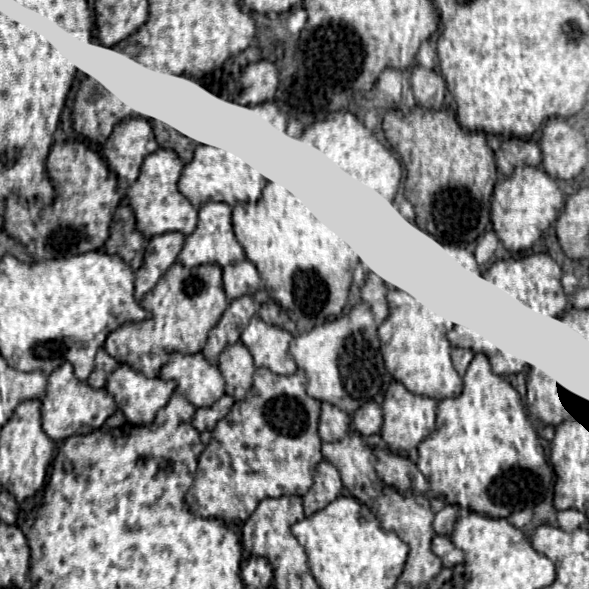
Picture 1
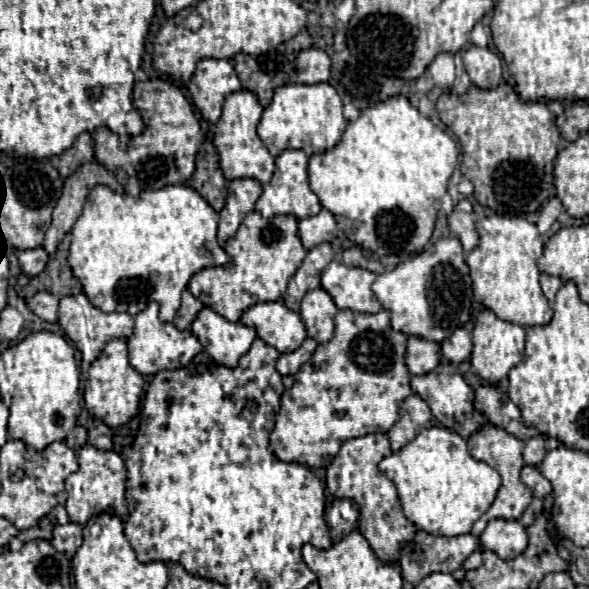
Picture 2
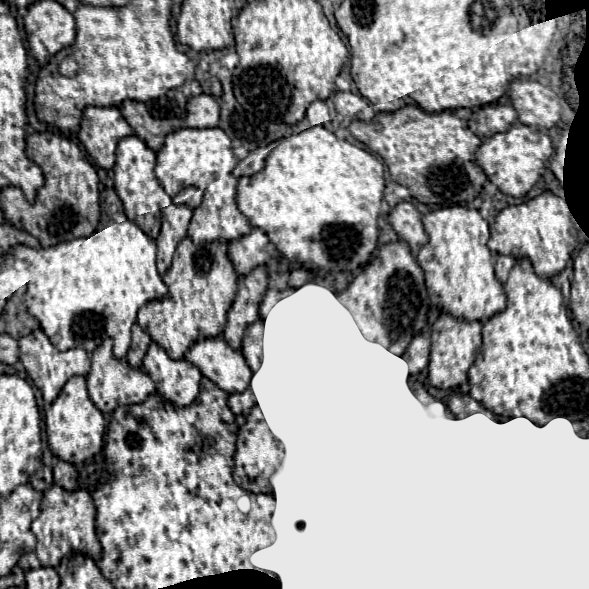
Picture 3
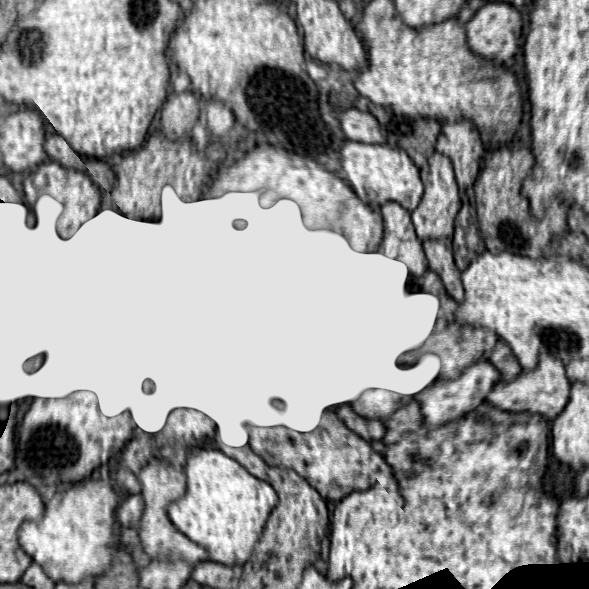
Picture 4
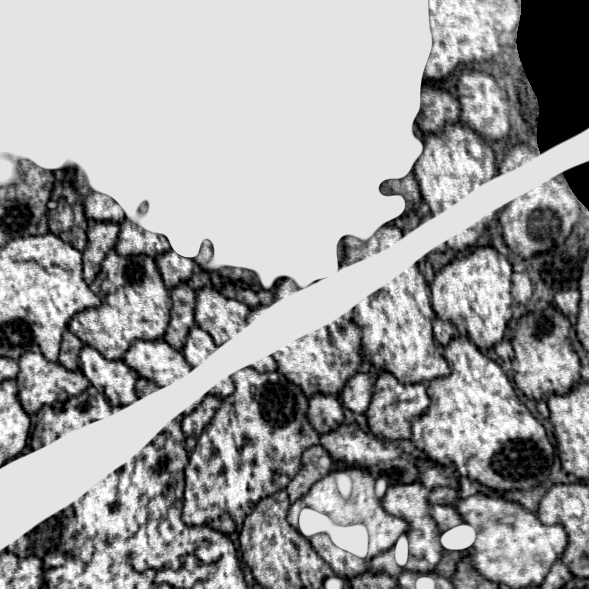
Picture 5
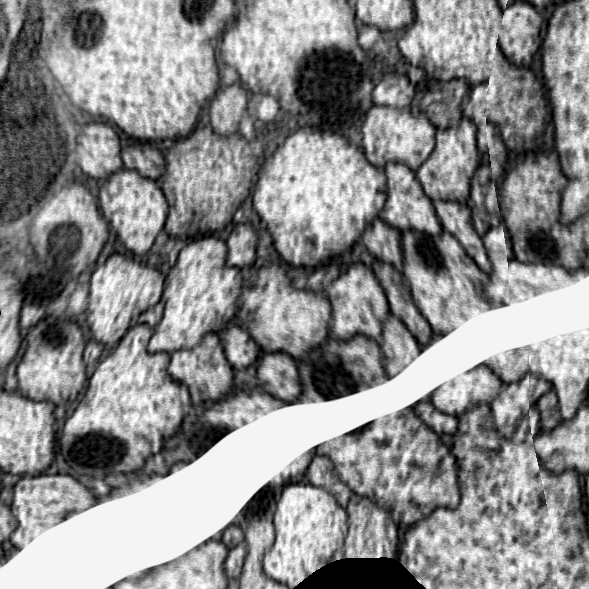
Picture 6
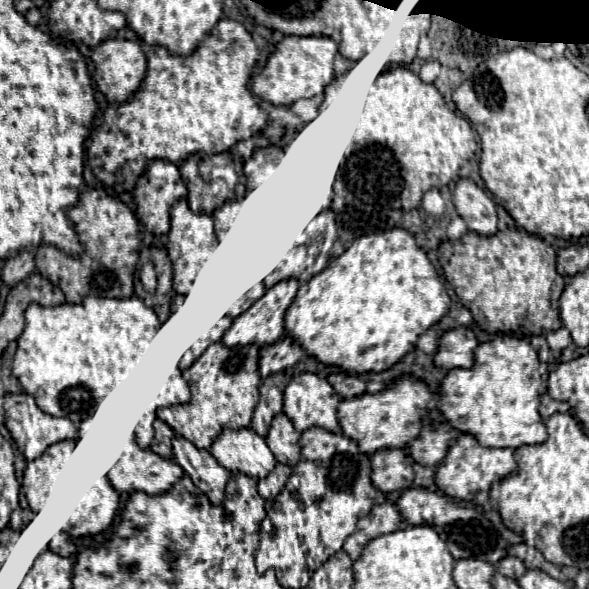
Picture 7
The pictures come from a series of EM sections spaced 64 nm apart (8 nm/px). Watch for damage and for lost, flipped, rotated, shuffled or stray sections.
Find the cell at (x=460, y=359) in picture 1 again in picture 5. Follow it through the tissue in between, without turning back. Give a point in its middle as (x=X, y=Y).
(x=444, y=332)

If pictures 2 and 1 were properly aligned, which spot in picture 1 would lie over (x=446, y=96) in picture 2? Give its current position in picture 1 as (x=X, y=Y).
(x=392, y=116)

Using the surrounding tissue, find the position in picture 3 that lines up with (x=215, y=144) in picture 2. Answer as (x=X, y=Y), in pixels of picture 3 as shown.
(x=115, y=186)

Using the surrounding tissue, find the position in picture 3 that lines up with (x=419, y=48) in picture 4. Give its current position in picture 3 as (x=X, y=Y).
(x=118, y=30)

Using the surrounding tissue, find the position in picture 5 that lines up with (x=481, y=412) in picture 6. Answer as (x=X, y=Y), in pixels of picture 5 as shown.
(x=143, y=390)

